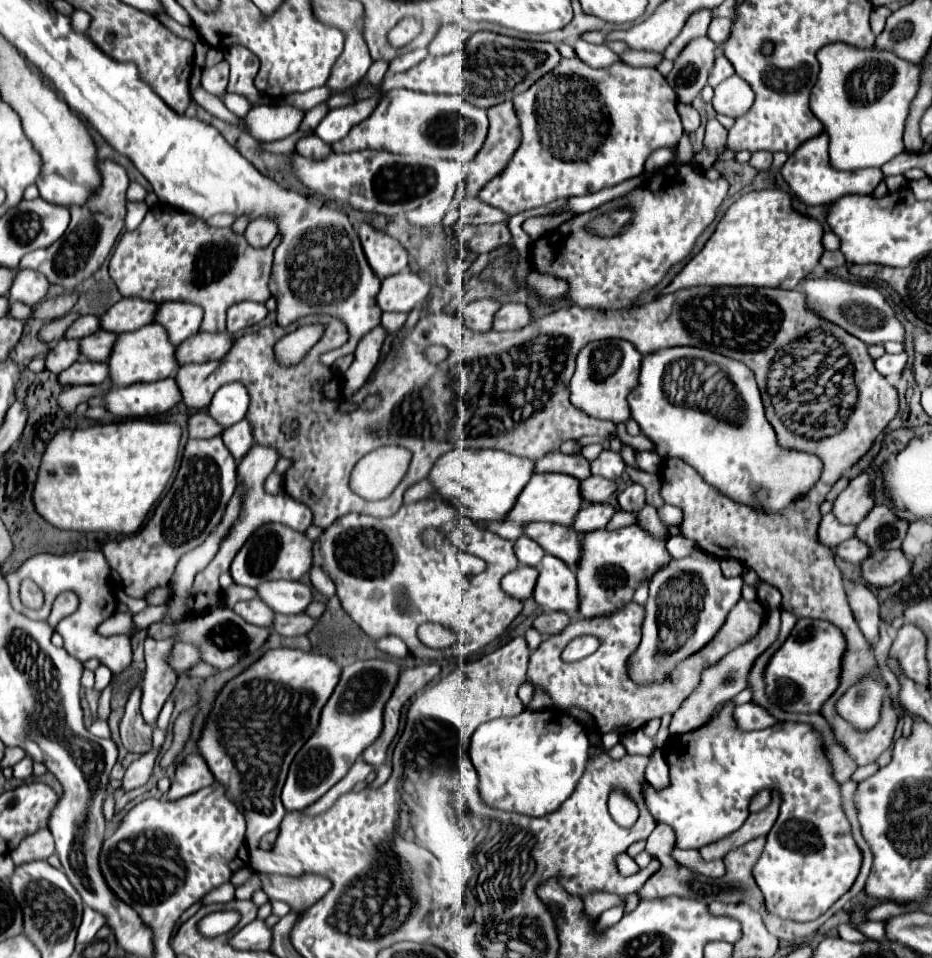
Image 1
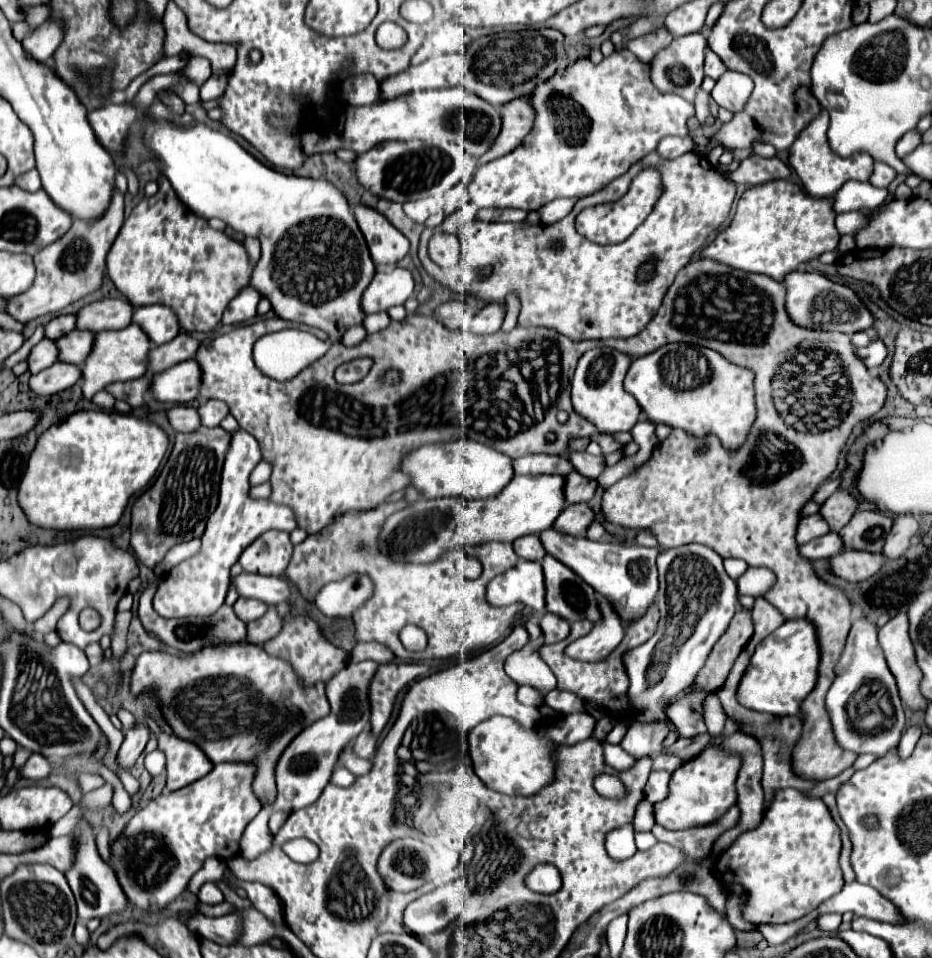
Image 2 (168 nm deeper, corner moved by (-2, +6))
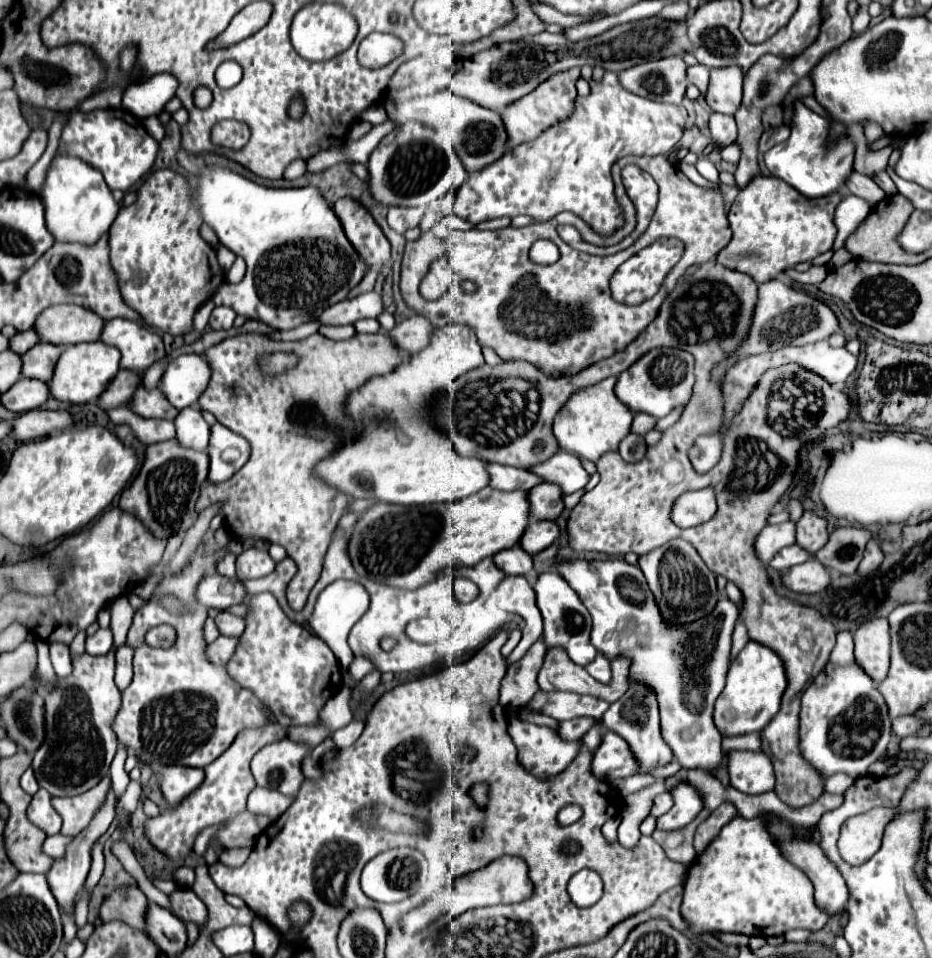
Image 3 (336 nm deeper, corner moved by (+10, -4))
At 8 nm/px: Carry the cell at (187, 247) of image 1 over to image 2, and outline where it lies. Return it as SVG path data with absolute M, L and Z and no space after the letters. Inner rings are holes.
M159 176L157 182L159 192L151 198L143 198L133 208L117 240L113 242L113 248L107 256L107 274L133 306L163 304L177 314L181 328L185 328L187 332L211 332L221 322L221 314L227 304L243 288L249 286L253 266L249 264L243 244L235 242L225 232L213 230L205 218L189 212L177 198L173 186L167 182L165 176Z

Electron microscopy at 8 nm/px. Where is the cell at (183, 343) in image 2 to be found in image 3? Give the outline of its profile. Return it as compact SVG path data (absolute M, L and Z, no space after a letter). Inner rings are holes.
M121 370L113 378L113 382L107 386L107 390L101 394L99 406L101 408L117 408L117 406L125 404L125 400L129 400L135 394L135 386L139 388L141 380L143 380L143 372Z

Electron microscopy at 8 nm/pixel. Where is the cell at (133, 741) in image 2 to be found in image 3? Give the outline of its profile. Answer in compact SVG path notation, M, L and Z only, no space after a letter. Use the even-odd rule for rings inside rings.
M109 788L105 802L103 802L101 808L95 812L95 816L93 816L93 820L89 822L89 826L83 828L77 836L73 836L73 842L67 846L65 856L63 856L63 858L53 858L53 866L51 866L49 872L45 874L45 878L47 878L47 882L49 882L49 888L51 888L53 896L55 896L55 900L59 902L59 906L61 906L65 912L71 912L73 902L75 902L75 896L77 896L77 892L79 892L79 890L83 888L83 884L85 884L85 878L87 878L87 872L89 872L89 866L91 866L91 846L97 842L97 838L99 838L101 834L107 832L109 824L111 824L113 818L115 818L115 800L117 800L115 790Z

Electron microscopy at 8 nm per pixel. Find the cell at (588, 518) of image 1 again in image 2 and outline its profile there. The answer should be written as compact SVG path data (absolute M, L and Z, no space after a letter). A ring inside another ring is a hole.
M569 504L555 520L553 528L561 534L585 536L585 530L591 524L591 520L593 520L593 512L587 504Z

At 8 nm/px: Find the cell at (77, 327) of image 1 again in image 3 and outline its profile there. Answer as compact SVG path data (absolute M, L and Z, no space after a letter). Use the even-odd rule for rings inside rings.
M27 330L27 332L19 332L19 334L15 334L13 338L11 338L11 350L13 352L17 352L17 354L23 354L23 352L27 352L27 350L31 350L35 344L39 344L41 340L39 340L39 336L37 336L37 332L35 330Z

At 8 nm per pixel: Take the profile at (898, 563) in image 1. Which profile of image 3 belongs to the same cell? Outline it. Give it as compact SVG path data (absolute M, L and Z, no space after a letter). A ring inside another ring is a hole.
M811 558L805 564L789 568L783 574L783 582L793 592L815 594L815 592L821 592L823 588L827 588L827 584L831 584L831 570L827 570L823 564L819 564L815 558Z

